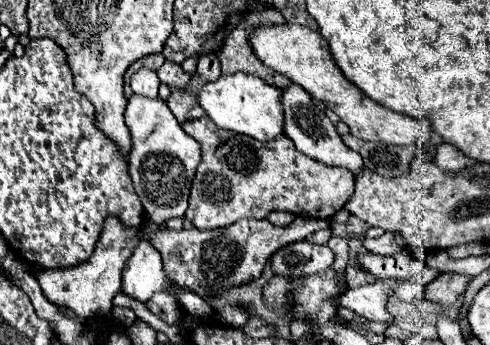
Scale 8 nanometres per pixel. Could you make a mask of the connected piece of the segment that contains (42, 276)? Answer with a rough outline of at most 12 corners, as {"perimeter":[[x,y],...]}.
{"perimeter":[[114,216],[92,258],[26,270],[56,306],[92,320],[112,310],[140,232]]}

